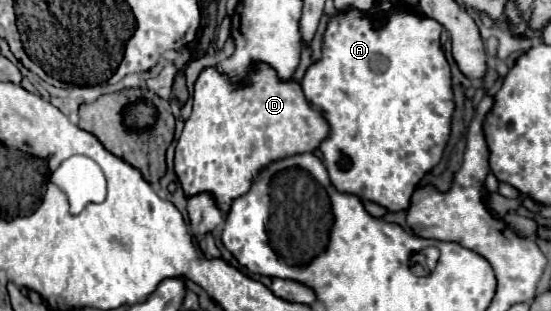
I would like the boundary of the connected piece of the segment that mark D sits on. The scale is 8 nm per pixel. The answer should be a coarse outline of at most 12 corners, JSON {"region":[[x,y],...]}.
{"region":[[211,66],[175,150],[187,198],[219,210],[329,126],[301,84]]}

